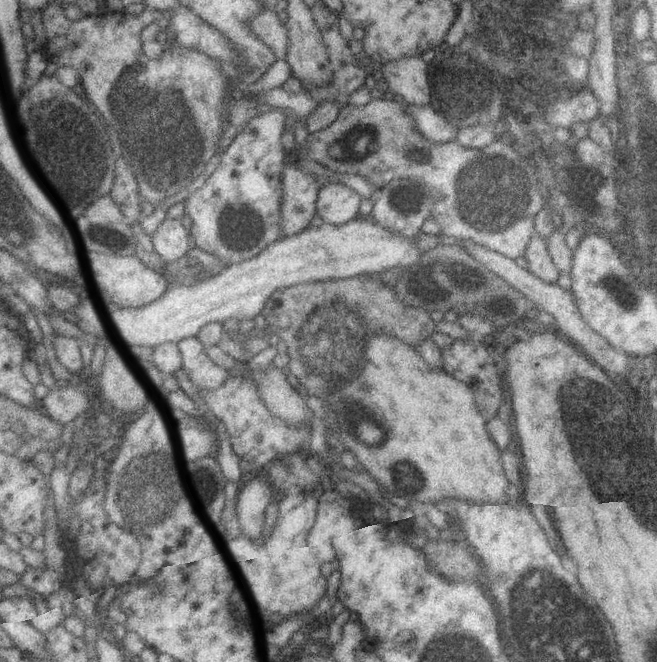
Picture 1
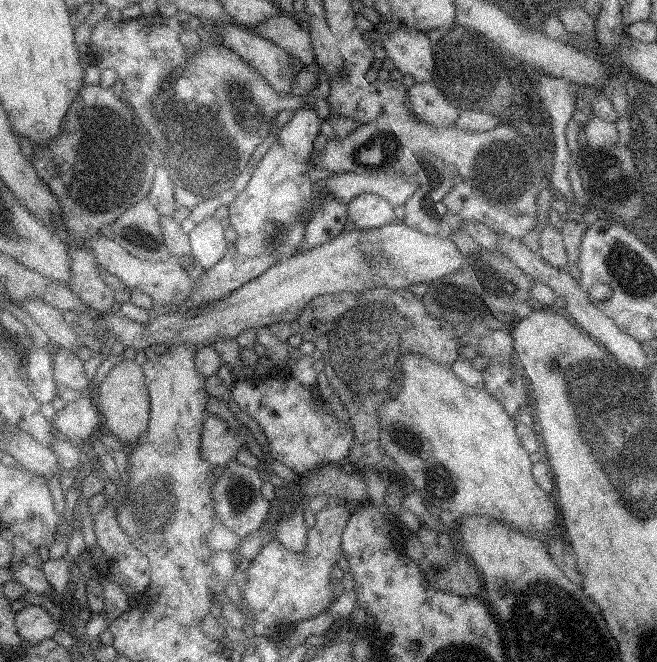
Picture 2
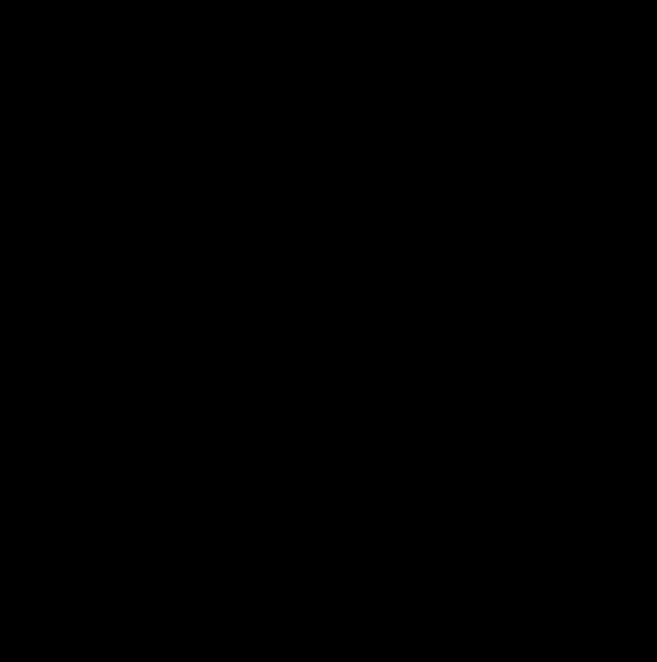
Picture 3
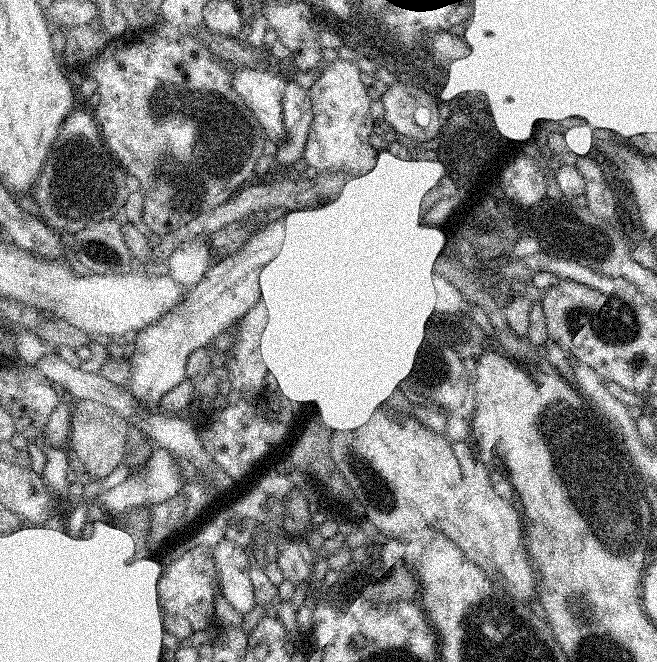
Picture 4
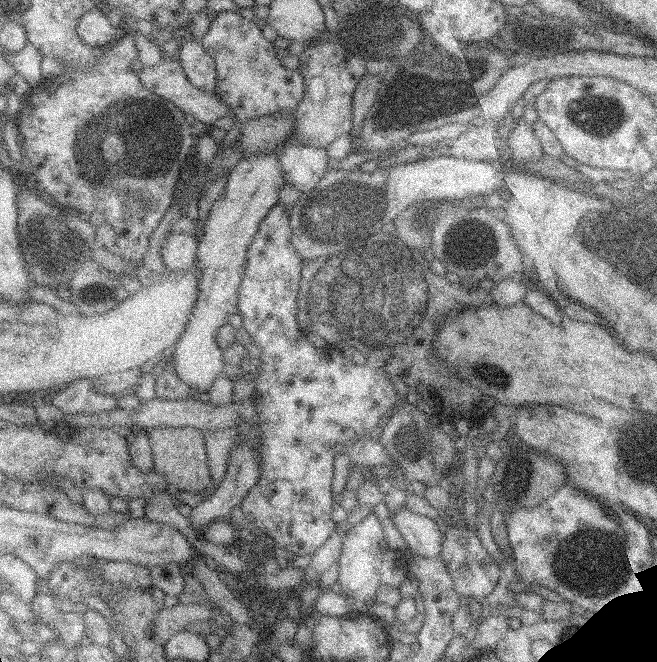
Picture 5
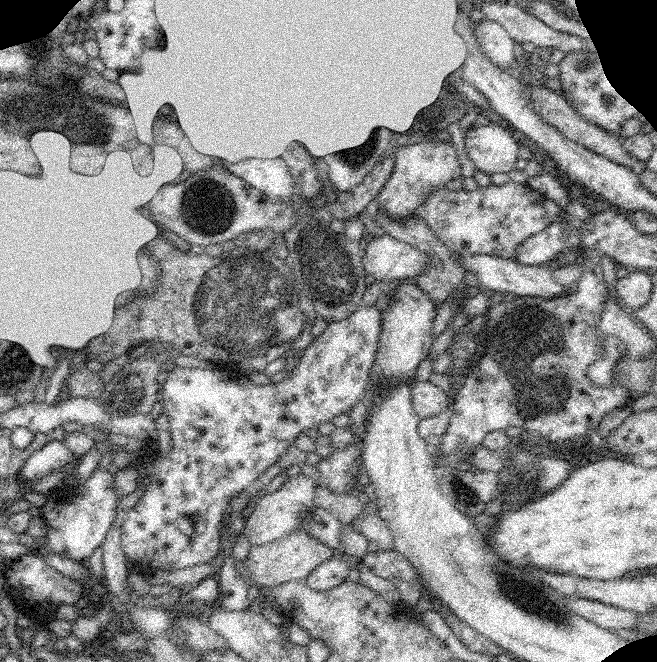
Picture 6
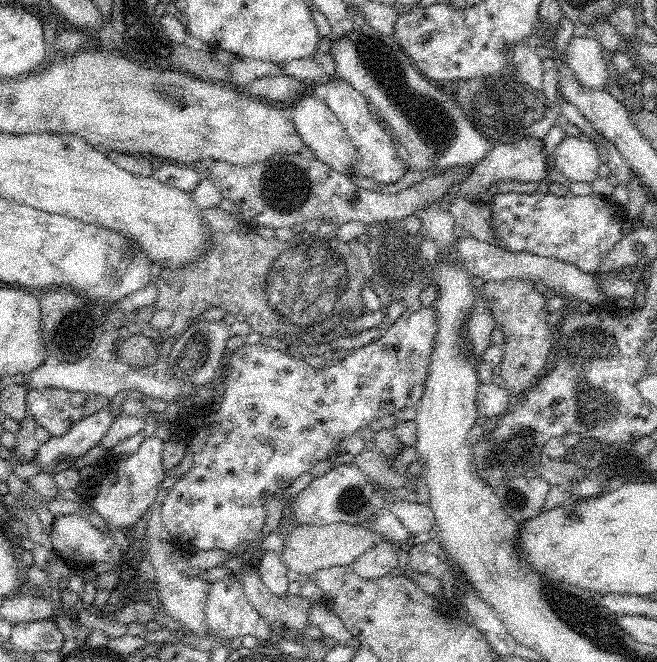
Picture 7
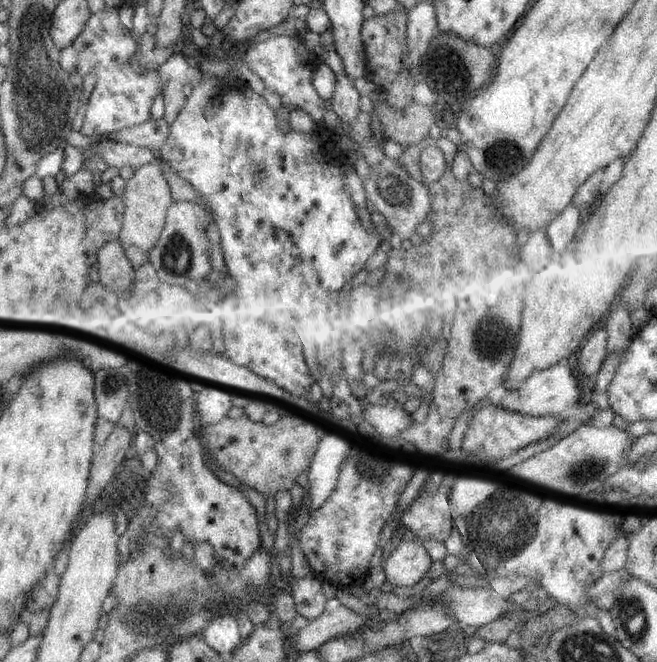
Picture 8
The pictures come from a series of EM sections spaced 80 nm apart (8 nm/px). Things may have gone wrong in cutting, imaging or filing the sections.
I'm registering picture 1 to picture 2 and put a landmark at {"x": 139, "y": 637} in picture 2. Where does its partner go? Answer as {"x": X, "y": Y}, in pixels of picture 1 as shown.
{"x": 152, "y": 617}

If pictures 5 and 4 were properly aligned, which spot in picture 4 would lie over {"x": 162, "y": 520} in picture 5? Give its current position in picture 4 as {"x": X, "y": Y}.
{"x": 52, "y": 483}

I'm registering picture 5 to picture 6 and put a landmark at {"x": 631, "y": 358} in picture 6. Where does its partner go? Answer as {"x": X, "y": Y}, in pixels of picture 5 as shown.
{"x": 51, "y": 81}

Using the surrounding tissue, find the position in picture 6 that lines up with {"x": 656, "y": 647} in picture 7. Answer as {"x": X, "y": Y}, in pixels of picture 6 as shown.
{"x": 622, "y": 628}

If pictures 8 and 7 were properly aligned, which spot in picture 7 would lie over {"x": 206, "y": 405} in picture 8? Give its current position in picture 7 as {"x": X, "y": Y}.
{"x": 501, "y": 403}

